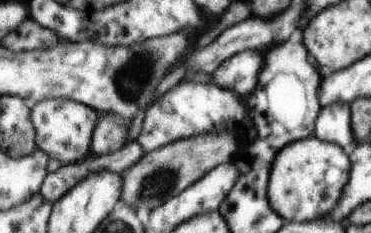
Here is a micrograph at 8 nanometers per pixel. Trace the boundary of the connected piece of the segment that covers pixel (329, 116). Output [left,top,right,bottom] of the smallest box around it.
[313,103,355,150]

